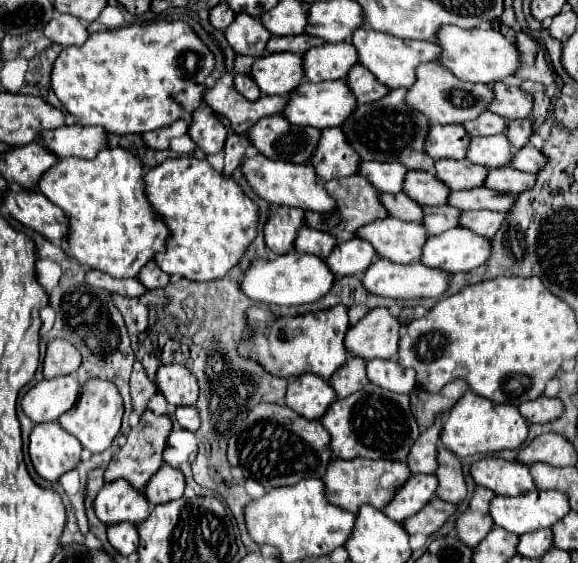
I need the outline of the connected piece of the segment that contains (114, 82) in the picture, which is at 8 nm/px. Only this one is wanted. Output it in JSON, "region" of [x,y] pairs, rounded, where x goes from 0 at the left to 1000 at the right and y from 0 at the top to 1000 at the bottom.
{"region":[[[317,37],[220,44],[199,55],[157,59],[140,83],[116,83],[92,112],[88,158],[137,222],[175,222],[182,236],[199,240],[251,236],[296,222],[313,208],[317,194],[334,201],[348,187],[358,158],[355,140],[365,133],[369,115],[372,105],[362,83]]]}

